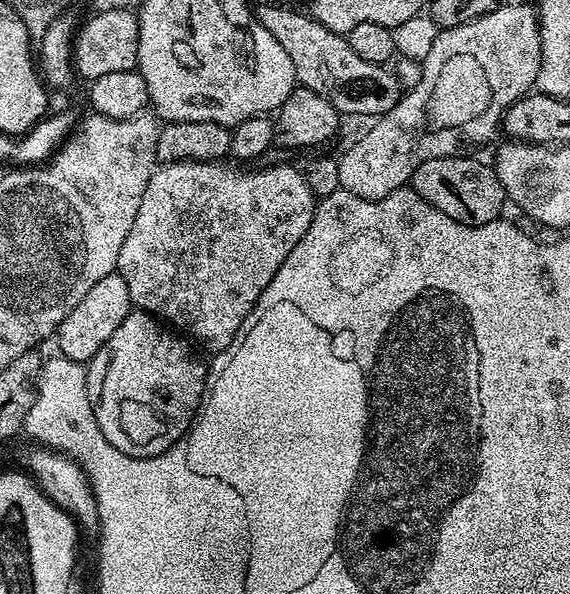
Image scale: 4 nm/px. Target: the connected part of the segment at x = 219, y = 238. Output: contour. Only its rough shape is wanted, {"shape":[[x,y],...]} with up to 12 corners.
{"shape":[[290,164],[155,167],[116,269],[214,354],[316,207]]}

